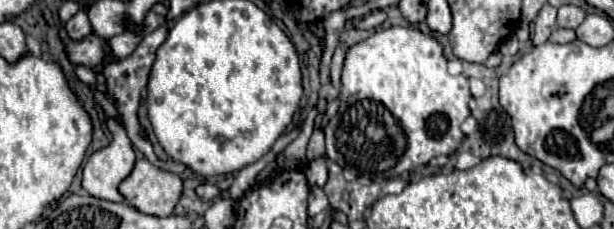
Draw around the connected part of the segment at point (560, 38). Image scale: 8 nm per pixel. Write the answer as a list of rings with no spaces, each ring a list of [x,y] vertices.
[[[557,28],[551,36],[549,36],[549,42],[555,42],[555,44],[569,44],[575,40],[575,32],[573,30],[565,30],[565,28]]]

